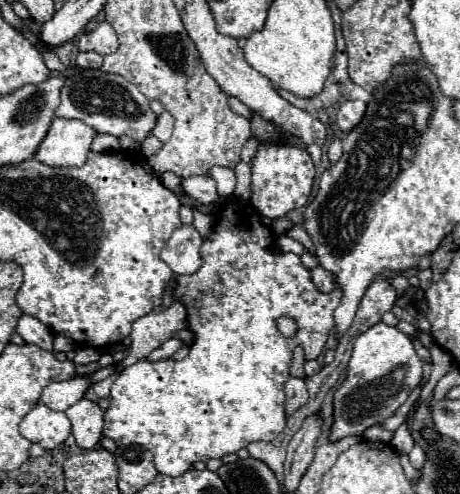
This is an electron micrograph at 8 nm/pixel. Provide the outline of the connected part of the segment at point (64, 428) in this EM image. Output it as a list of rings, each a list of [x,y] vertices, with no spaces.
[[[38,403],[22,421],[20,433],[30,441],[38,443],[44,449],[54,449],[64,443],[70,435],[70,421],[66,413],[52,411],[44,403]]]

